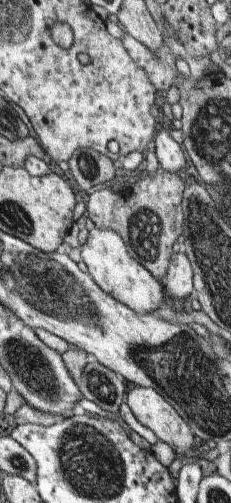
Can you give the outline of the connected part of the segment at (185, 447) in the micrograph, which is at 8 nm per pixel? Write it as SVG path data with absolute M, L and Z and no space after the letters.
M135 386L134 389L128 390L126 403L128 403L134 417L136 417L144 427L148 427L150 431L155 433L158 439L168 443L170 447L174 447L175 460L169 465L168 469L176 486L176 479L179 476L180 468L184 465L182 460L187 460L184 453L192 449L194 450L197 448L197 445L200 444L195 435L191 432L190 426L161 393L158 393L155 389L150 387Z

